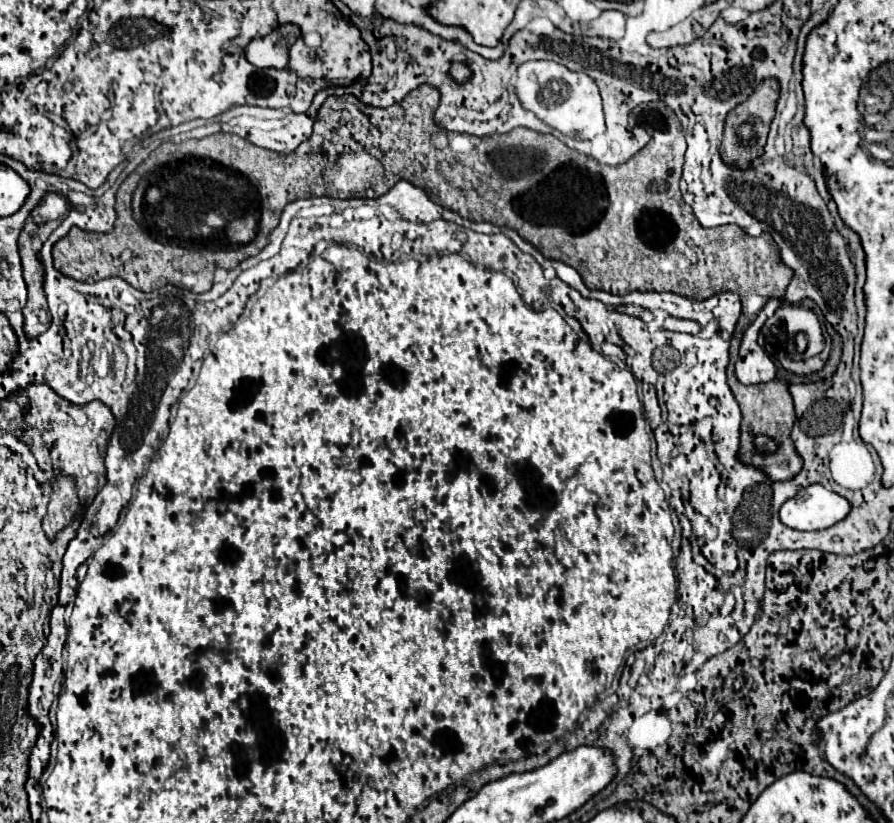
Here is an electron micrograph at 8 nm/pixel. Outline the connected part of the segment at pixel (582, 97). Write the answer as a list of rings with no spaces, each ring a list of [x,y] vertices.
[[[527,61],[517,69],[517,97],[541,121],[573,139],[593,139],[605,133],[601,95],[595,79],[555,61]]]

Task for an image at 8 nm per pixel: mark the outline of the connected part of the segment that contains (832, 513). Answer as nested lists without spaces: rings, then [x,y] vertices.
[[[815,483],[783,503],[781,523],[797,531],[817,531],[839,523],[849,511],[851,503],[845,497]]]

